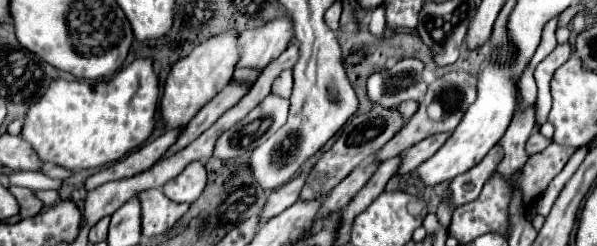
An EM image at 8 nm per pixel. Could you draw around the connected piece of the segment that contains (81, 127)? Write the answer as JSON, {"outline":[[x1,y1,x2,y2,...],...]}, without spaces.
{"outline":[[136,59,132,61,128,67,120,69,114,77,110,79,104,79,104,81,98,81,98,83,90,83,90,81,66,81,66,79,56,79,50,83,48,87,48,93,44,93,36,103,32,103,26,111,26,117,24,117,24,127,22,127,22,133,20,137,24,141,28,141,32,145,32,149,38,153,38,157,42,161,50,161,54,165,60,165,64,169,70,169,70,171,80,171,80,169,96,169,96,167,104,167,104,165,110,165,118,159,122,159,126,153,130,153,134,147,140,147,152,133,154,129,154,113,156,113,156,103,158,103,158,77,154,75,152,71,152,61,150,59]]}

